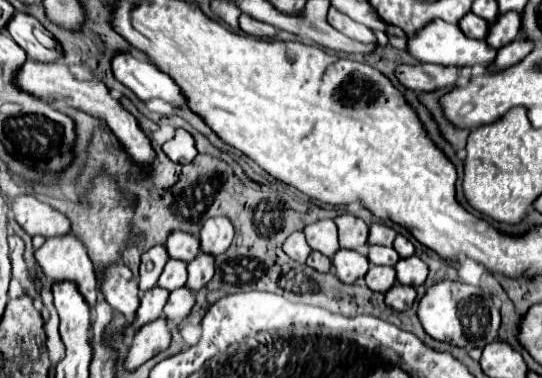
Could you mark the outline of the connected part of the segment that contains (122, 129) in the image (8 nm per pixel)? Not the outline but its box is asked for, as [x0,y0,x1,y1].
[16,59,156,167]

